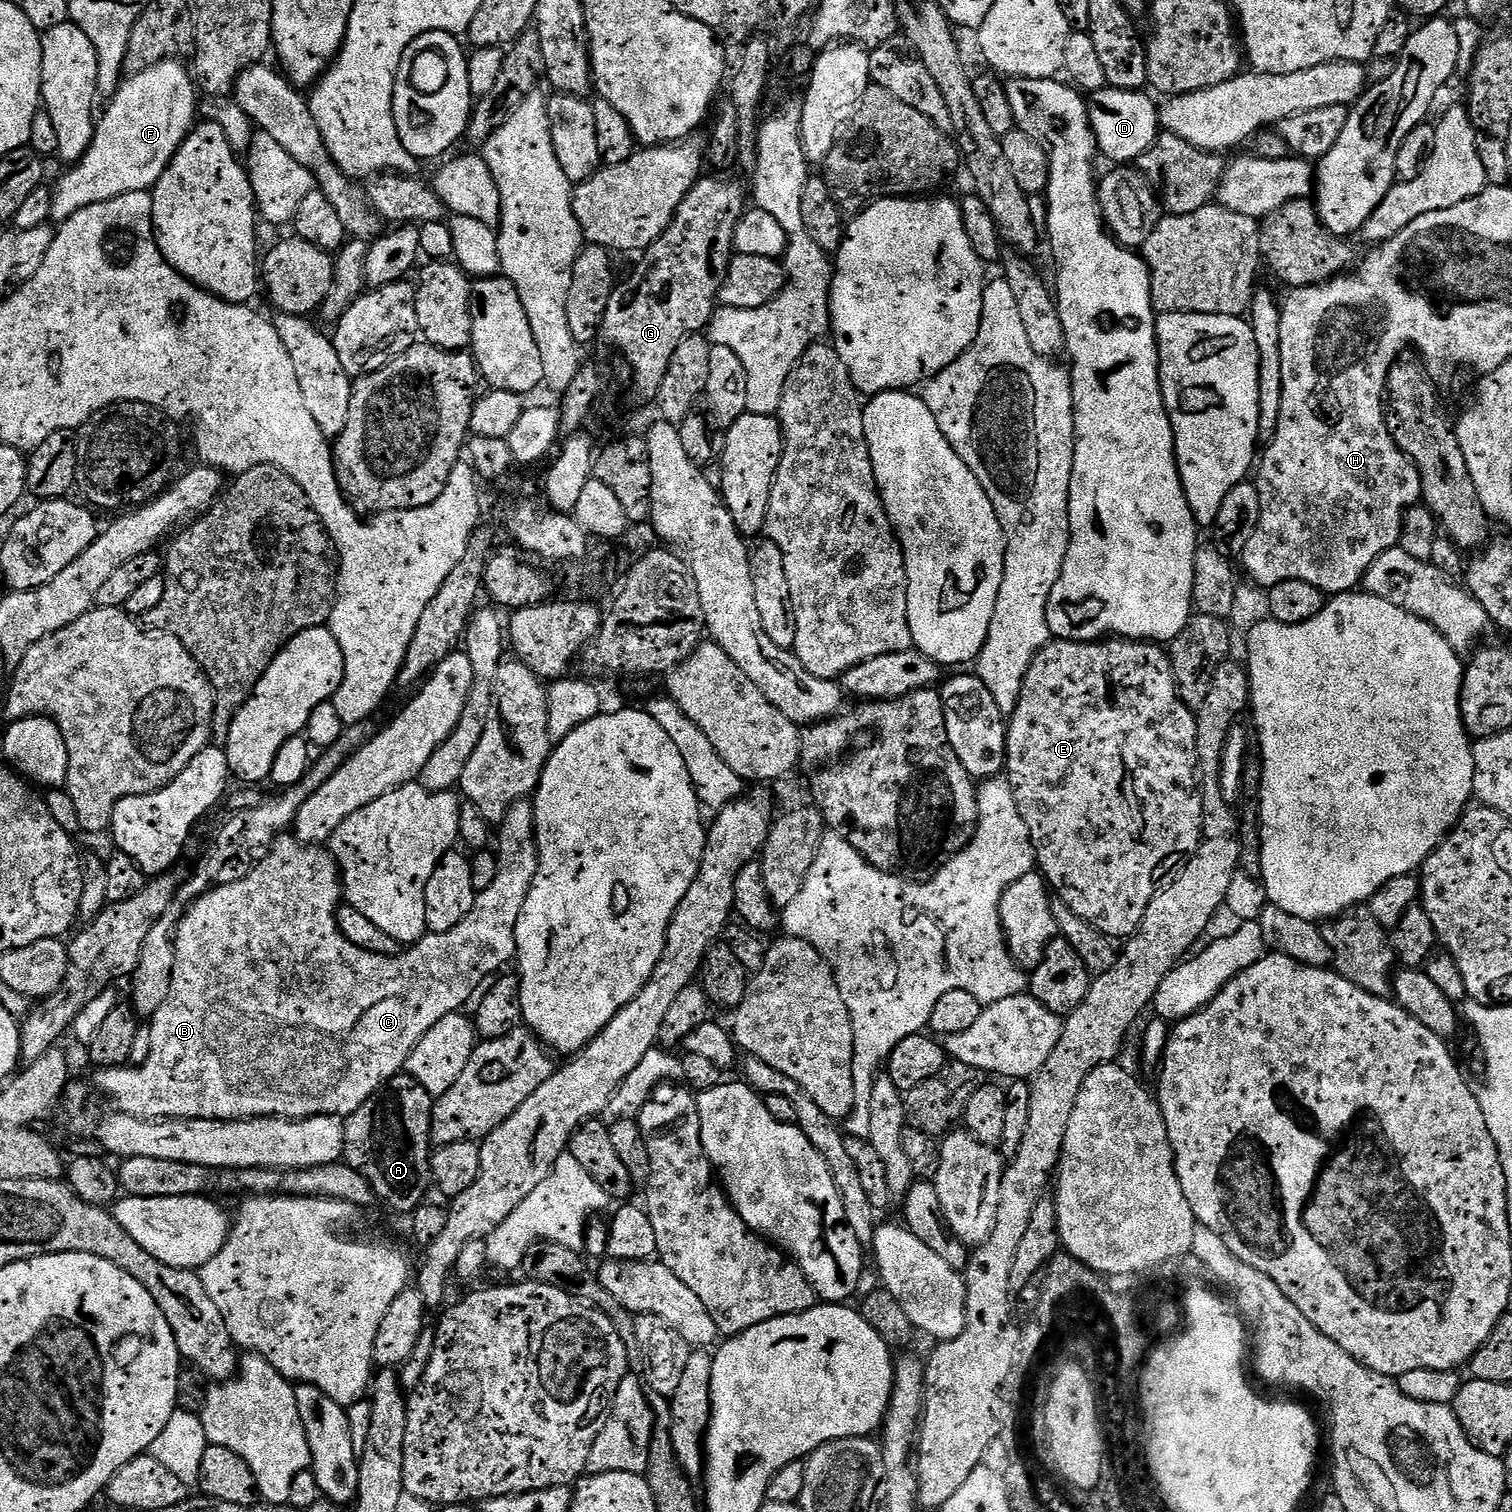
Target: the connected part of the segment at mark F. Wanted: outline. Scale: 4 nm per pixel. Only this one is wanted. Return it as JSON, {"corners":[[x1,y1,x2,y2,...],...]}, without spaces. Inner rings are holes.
{"corners":[[165,58,136,70,129,80,127,77,107,104,108,109,105,110,101,120,99,117,92,141,84,156,69,167,72,169,57,182,56,192,54,188,51,193,50,216,53,221,69,220,78,210,89,208,91,204,112,200,115,196,131,192,147,192,155,188,173,153,194,126,198,116,198,89,185,65,183,68,176,58]]}

